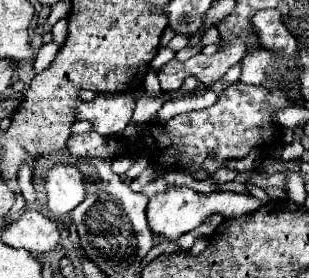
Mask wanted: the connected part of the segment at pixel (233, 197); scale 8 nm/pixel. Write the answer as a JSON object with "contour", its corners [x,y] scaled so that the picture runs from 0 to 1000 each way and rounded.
{"contour":[[[589,669],[589,676],[544,676],[544,691],[492,705],[485,727],[479,727],[479,748],[472,748],[472,777],[479,777],[485,827],[505,849],[557,871],[557,863],[576,863],[583,849],[595,849],[602,835],[628,827],[654,799],[667,799],[673,777],[686,777],[699,763],[718,770],[725,784],[764,784],[764,777],[796,777],[803,763],[822,763],[848,734],[854,727],[841,727],[835,712],[803,705],[803,698],[757,698],[757,691],[647,698],[647,691],[628,691],[602,669]]]}

